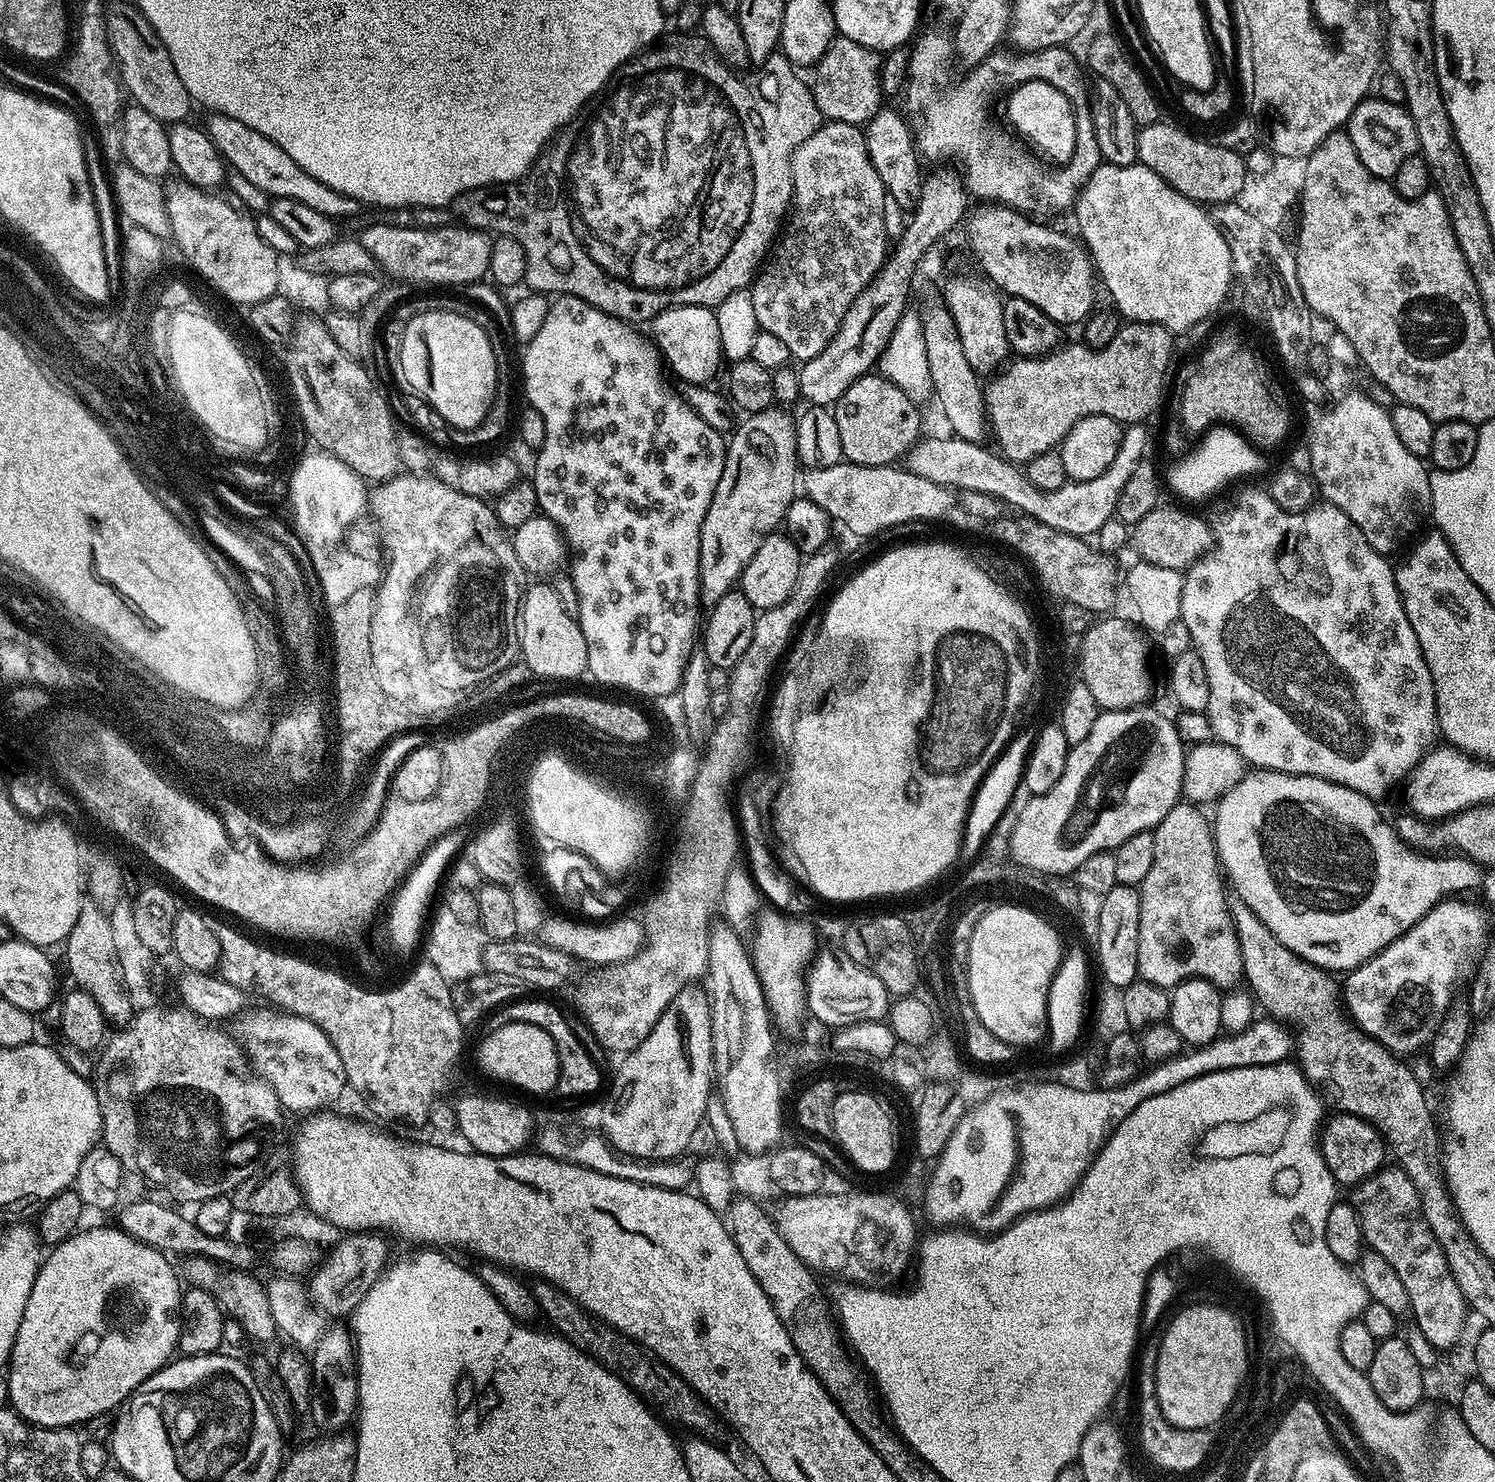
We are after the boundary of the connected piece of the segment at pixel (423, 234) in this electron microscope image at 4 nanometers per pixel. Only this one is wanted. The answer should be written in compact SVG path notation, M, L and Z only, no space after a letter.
M385 222L372 224L358 236L383 269L420 284L460 284L467 286L488 276L492 240L485 233L467 226L442 229L399 229Z

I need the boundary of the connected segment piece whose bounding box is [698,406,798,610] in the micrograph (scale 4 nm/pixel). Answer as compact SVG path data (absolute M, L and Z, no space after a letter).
M773 406L764 412L745 415L744 421L741 424L739 421L738 427L727 441L722 478L718 478L718 490L714 490L714 498L710 498L710 510L706 510L700 535L700 602L705 609L711 610L739 585L746 562L754 558L754 550L758 550L764 539L783 525L788 507L797 499L796 425L793 417L788 417L784 412L787 411L783 407Z

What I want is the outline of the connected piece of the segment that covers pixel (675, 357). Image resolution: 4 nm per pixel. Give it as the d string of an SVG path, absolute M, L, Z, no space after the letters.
M677 304L675 308L667 308L660 312L650 322L652 334L650 340L658 349L663 363L685 384L708 384L716 376L716 371L722 365L724 355L724 337L718 334L718 318L711 308L702 306L690 306L689 304Z

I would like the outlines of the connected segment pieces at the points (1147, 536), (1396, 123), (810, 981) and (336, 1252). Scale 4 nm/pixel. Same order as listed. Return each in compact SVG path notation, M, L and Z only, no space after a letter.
M1157 506L1142 518L1142 522L1134 525L1130 540L1138 551L1141 561L1166 566L1170 570L1183 573L1195 566L1204 556L1212 551L1216 543L1213 525L1208 525L1200 516L1192 512L1183 512L1180 508L1164 508Z
M1366 98L1350 114L1346 131L1350 142L1354 142L1354 150L1362 166L1366 166L1366 170L1379 180L1391 181L1392 176L1398 174L1398 166L1420 151L1418 130L1414 130L1414 122L1404 104Z
M821 947L806 972L806 1008L829 1029L845 1028L858 1022L884 1020L888 1015L890 993L870 970L858 966L850 954L839 947Z
M376 1232L347 1233L312 1270L306 1282L306 1296L321 1315L329 1319L351 1315L353 1309L387 1268L388 1244L380 1236L383 1235Z

